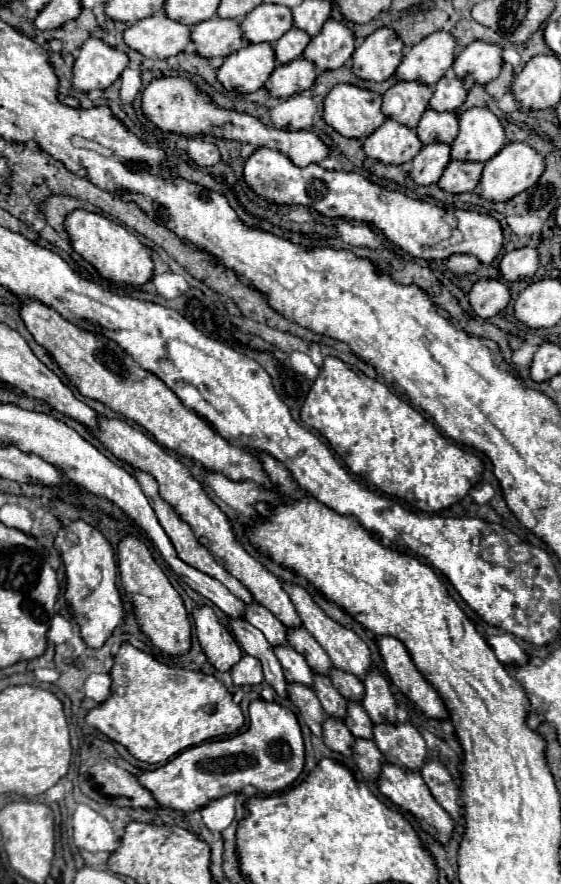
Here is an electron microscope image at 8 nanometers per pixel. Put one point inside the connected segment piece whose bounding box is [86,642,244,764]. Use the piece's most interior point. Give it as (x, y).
(155, 710)

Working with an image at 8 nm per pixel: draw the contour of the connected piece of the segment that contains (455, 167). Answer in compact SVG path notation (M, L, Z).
M452 160L446 166L442 178L438 180L438 186L450 194L472 192L480 182L482 168L484 168L484 164L480 164L480 162L456 162L456 160Z

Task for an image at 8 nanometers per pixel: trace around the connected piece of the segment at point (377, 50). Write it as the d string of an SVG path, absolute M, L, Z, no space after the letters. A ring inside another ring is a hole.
M380 28L364 38L352 54L352 72L362 80L388 80L404 56L402 40L388 28Z

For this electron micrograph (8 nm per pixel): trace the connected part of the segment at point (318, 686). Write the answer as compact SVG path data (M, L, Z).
M314 674L314 694L318 696L324 712L334 718L334 720L344 720L346 718L346 706L348 702L340 696L340 692L332 686L328 676Z

